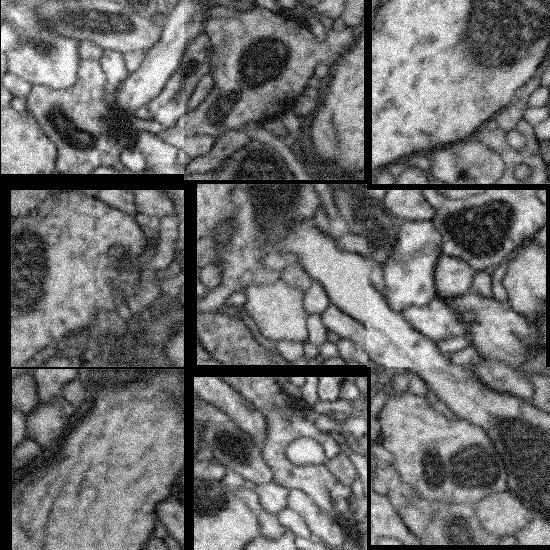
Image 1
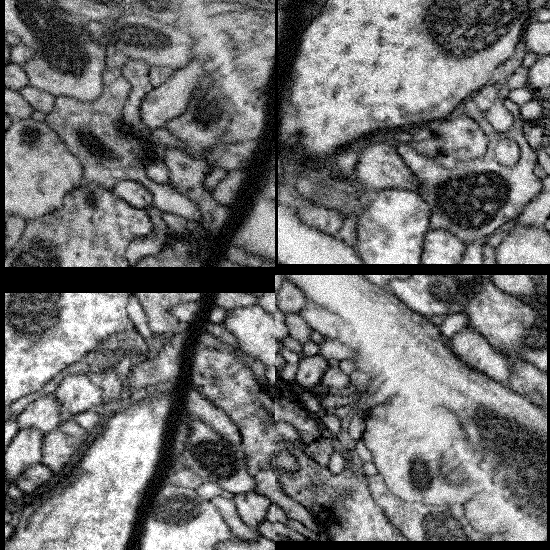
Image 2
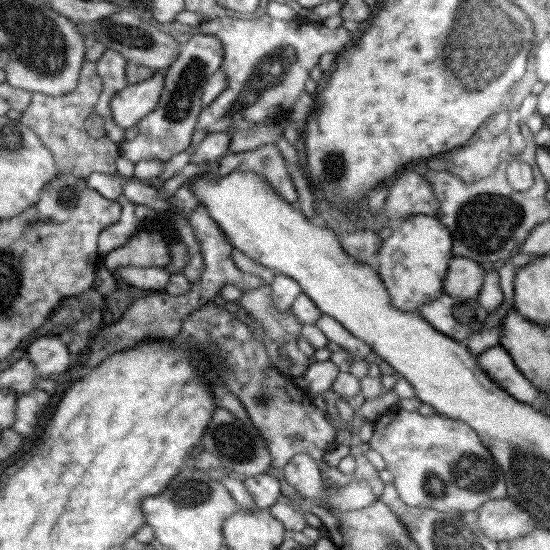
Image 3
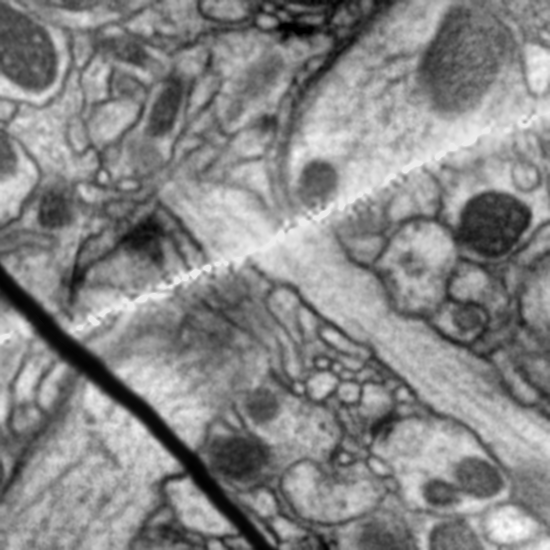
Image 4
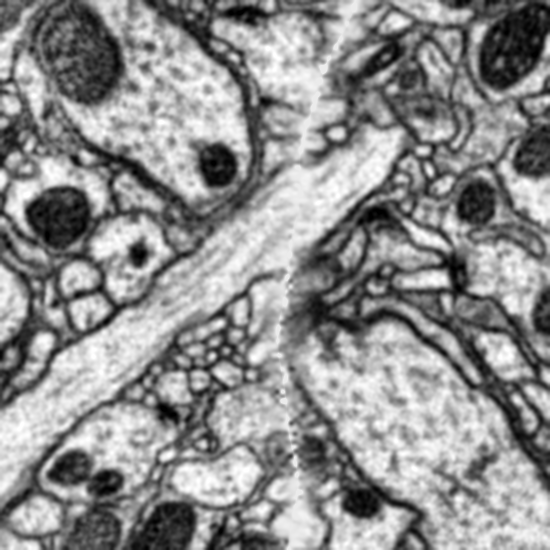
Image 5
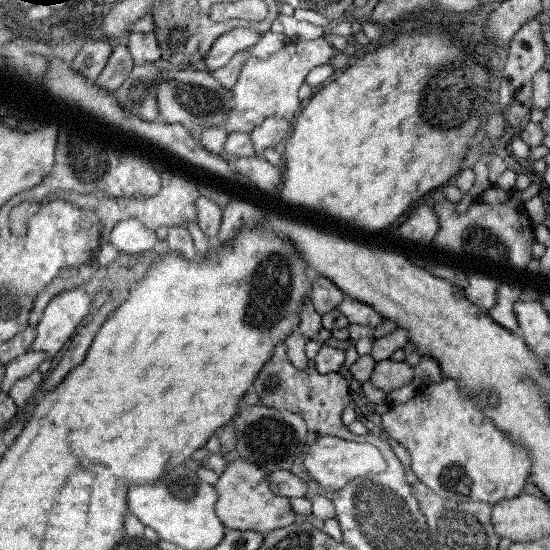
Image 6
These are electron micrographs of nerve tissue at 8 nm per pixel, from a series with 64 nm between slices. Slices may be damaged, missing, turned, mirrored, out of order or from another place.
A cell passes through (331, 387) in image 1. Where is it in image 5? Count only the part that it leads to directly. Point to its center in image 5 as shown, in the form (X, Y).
(227, 374)

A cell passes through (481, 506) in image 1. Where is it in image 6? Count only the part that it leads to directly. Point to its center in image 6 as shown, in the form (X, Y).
(524, 519)

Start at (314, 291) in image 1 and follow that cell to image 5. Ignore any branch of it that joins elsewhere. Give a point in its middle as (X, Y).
(236, 311)

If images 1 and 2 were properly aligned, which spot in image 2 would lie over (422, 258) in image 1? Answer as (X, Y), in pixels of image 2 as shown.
(405, 227)

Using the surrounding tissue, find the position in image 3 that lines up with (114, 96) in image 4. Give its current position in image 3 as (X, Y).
(130, 84)

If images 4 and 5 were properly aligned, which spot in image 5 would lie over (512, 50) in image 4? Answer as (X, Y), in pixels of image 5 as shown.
(27, 37)

